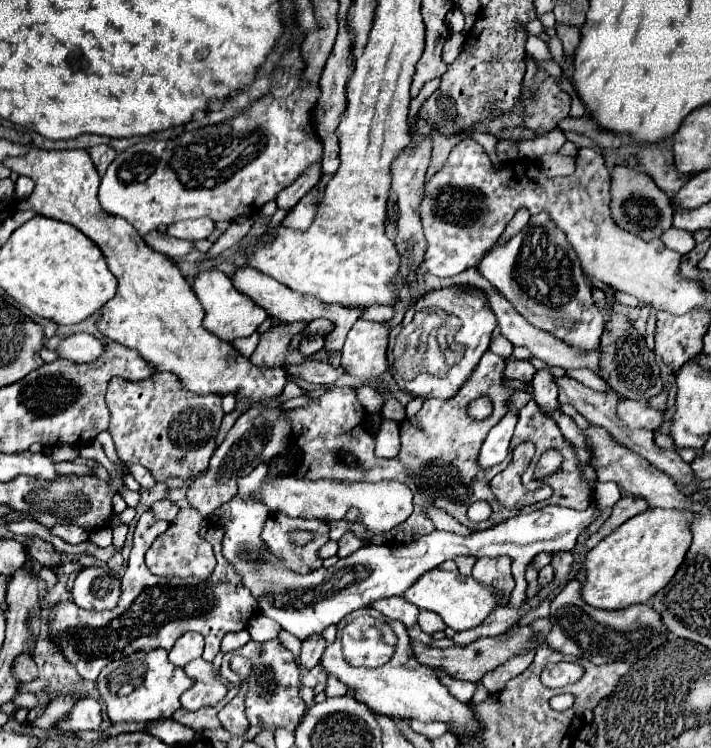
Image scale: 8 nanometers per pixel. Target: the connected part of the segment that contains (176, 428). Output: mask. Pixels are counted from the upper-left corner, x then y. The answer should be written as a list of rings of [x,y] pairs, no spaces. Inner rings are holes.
[[[162,372],[136,382],[112,378],[106,404],[110,410],[108,432],[124,464],[142,464],[152,472],[156,482],[166,482],[168,478],[186,480],[206,470],[216,450],[214,440],[224,416],[220,396],[188,392],[182,388],[178,376]]]

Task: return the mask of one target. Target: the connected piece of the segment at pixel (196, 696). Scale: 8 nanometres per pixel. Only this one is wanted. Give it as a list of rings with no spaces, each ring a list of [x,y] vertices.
[[[198,658],[190,664],[186,664],[184,670],[190,678],[194,678],[194,686],[182,694],[182,698],[180,698],[182,708],[198,710],[202,706],[216,704],[226,696],[228,688],[216,678],[212,662],[206,662],[206,660]]]

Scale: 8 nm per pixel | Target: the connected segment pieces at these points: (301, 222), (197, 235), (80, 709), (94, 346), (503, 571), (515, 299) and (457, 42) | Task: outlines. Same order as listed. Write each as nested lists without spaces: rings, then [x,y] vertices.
[[[318,186],[312,188],[282,221],[282,225],[288,228],[298,228],[298,230],[308,230],[312,224],[312,216],[316,214],[316,194],[318,194]]]
[[[198,218],[198,220],[184,220],[184,222],[176,222],[168,226],[166,234],[172,238],[196,242],[196,240],[208,238],[212,230],[214,230],[214,222],[210,218]]]
[[[82,698],[78,700],[72,710],[60,718],[56,724],[62,732],[80,732],[80,730],[98,730],[102,722],[100,716],[100,702],[94,698]]]
[[[72,334],[58,344],[56,352],[58,358],[82,364],[82,362],[94,362],[104,352],[104,344],[90,334]]]
[[[508,556],[478,558],[472,570],[472,576],[476,576],[478,582],[484,582],[484,586],[496,586],[496,590],[504,594],[504,602],[500,602],[500,606],[508,604],[510,592],[514,588],[511,564],[512,559]]]
[[[548,214],[530,216],[530,222],[516,236],[488,250],[476,268],[532,326],[584,352],[600,348],[604,318],[594,306],[592,288],[576,252]]]
[[[452,34],[442,50],[442,60],[450,64],[464,50],[464,34]]]

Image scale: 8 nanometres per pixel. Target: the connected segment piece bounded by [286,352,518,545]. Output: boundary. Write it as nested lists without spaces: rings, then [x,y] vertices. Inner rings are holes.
[[[486,352],[474,370],[472,378],[460,388],[460,392],[450,400],[424,400],[422,410],[400,422],[400,438],[408,438],[408,442],[402,442],[400,454],[392,460],[376,458],[374,456],[374,436],[364,430],[364,418],[360,414],[360,402],[356,398],[356,392],[348,386],[342,388],[330,388],[322,396],[318,396],[308,406],[290,410],[286,414],[290,426],[292,426],[292,438],[300,452],[300,466],[296,470],[298,476],[308,480],[320,480],[320,478],[332,478],[332,480],[348,480],[348,482],[380,482],[380,480],[398,480],[410,486],[414,492],[414,514],[404,522],[404,526],[396,526],[388,534],[374,536],[372,543],[382,544],[410,544],[416,538],[430,534],[434,530],[434,524],[430,518],[426,518],[422,506],[432,504],[436,508],[446,510],[450,516],[454,516],[460,524],[468,526],[472,532],[492,528],[504,518],[512,518],[518,512],[508,510],[496,502],[496,496],[490,490],[490,480],[504,470],[504,462],[494,468],[480,468],[478,464],[478,452],[480,446],[490,432],[490,428],[500,422],[500,418],[506,414],[506,406],[510,396],[514,394],[512,388],[508,388],[500,376],[504,372],[504,358]],[[478,396],[490,396],[494,402],[494,412],[490,418],[478,422],[472,420],[466,412],[470,400]],[[476,500],[488,500],[494,514],[486,522],[470,522],[466,516],[466,510]]]

